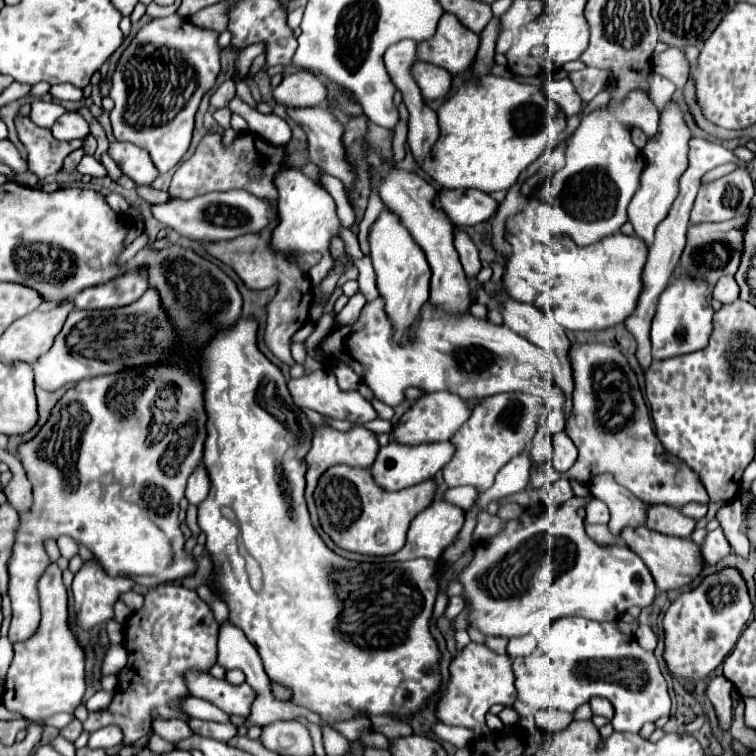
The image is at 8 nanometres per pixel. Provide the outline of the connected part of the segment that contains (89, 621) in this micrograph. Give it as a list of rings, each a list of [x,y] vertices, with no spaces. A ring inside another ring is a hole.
[[[95,558],[83,562],[71,586],[75,596],[77,626],[93,628],[95,624],[113,620],[113,604],[123,592],[129,592],[131,588],[131,580],[111,578]]]

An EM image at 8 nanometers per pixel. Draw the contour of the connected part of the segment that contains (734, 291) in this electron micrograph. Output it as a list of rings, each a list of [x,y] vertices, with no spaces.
[[[723,276],[723,278],[717,282],[715,290],[713,290],[713,298],[721,300],[723,304],[729,304],[729,302],[737,300],[737,298],[739,298],[739,286],[737,286],[735,278],[733,278],[733,276]]]

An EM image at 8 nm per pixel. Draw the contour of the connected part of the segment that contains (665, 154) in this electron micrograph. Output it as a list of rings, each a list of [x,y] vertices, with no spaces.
[[[669,100],[665,104],[665,108],[661,110],[657,134],[647,138],[647,144],[641,148],[643,158],[645,158],[645,166],[641,172],[641,186],[627,208],[629,222],[633,224],[635,234],[641,240],[645,240],[647,246],[653,242],[655,226],[669,214],[669,208],[673,206],[675,198],[679,196],[679,178],[683,176],[683,172],[689,164],[689,160],[687,160],[687,152],[689,152],[687,142],[689,140],[691,140],[691,130],[685,122],[685,114],[681,110],[681,104],[675,100]]]

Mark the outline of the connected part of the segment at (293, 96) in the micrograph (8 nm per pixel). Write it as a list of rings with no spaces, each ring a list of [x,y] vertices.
[[[295,72],[283,78],[283,82],[273,90],[273,96],[283,106],[325,106],[327,86],[313,72]]]

